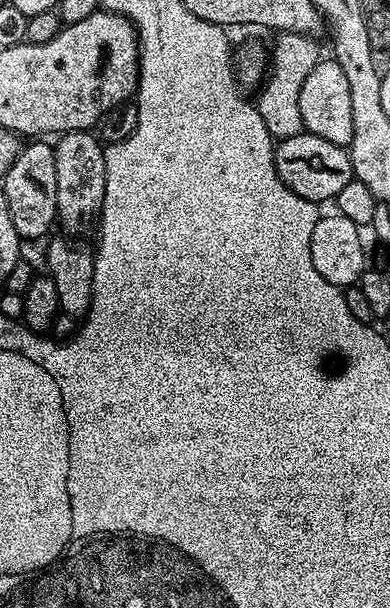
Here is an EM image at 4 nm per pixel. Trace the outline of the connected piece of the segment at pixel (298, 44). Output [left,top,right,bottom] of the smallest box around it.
[256,32,320,140]

